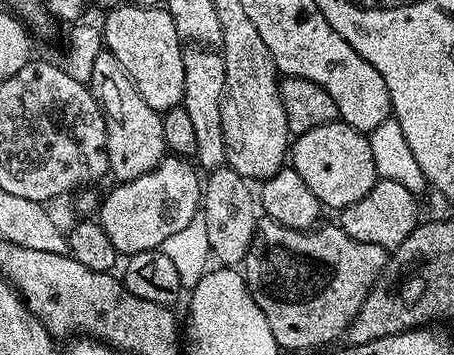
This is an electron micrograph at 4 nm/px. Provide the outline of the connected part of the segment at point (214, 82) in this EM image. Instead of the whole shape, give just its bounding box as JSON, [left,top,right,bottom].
[181,43,227,170]

